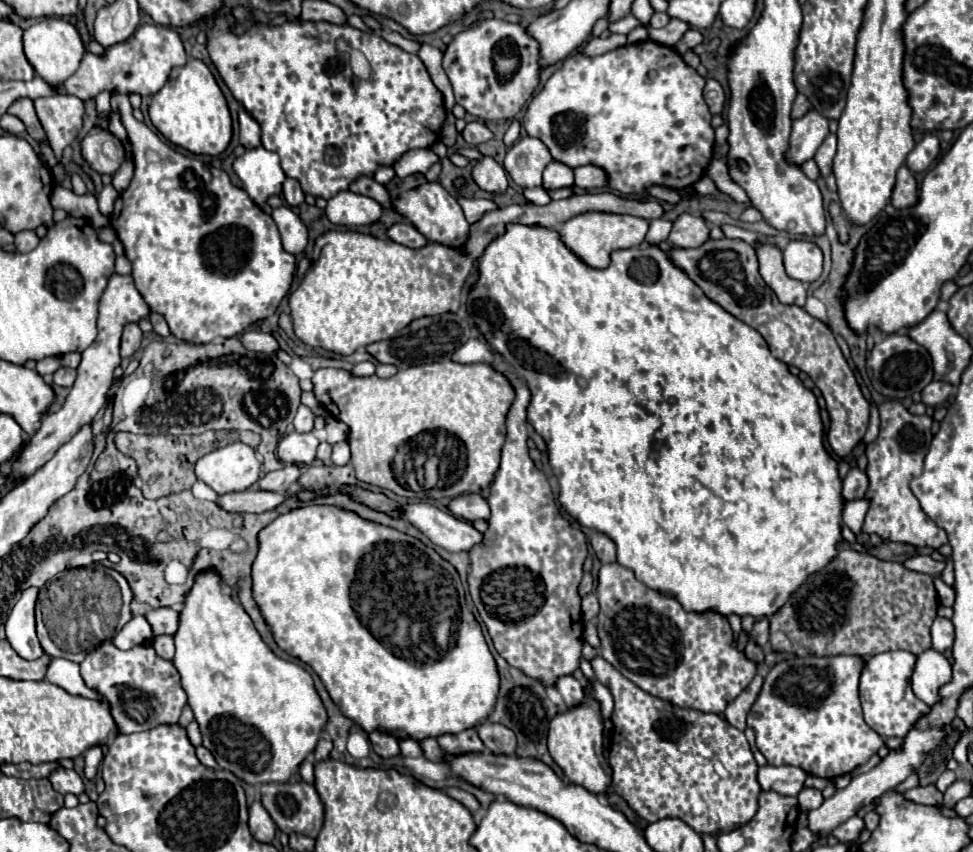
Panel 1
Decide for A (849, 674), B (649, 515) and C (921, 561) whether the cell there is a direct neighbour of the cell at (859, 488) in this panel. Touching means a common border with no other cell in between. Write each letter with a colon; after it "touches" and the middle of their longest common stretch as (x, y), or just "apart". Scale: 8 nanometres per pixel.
A: apart
B: touches (841, 491)
C: apart

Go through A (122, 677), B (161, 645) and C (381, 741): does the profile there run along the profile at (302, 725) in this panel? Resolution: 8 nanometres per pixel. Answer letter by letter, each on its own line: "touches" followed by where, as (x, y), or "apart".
A: touches (180, 681)
B: touches (174, 647)
C: apart

